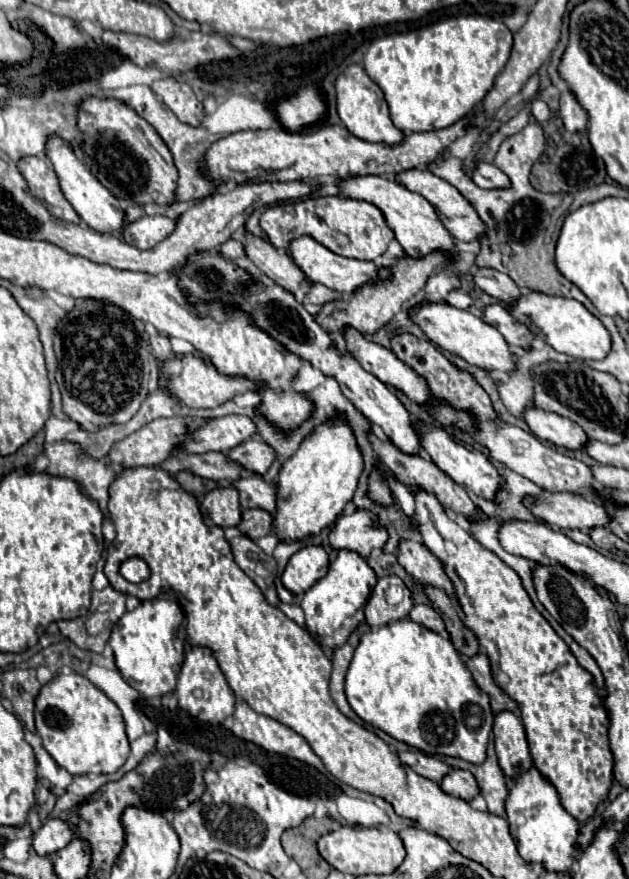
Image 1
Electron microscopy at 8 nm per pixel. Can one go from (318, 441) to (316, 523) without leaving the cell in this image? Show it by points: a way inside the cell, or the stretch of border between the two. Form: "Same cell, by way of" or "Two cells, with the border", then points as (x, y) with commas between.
Same cell, by way of (321, 521)

